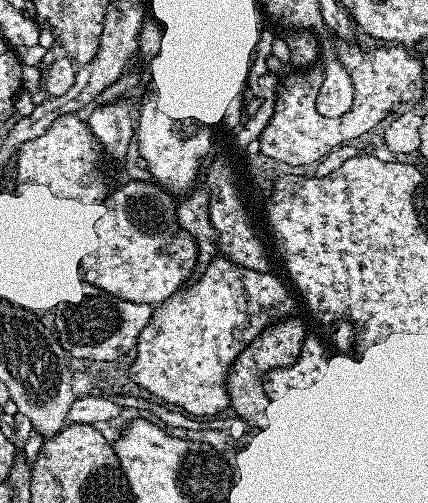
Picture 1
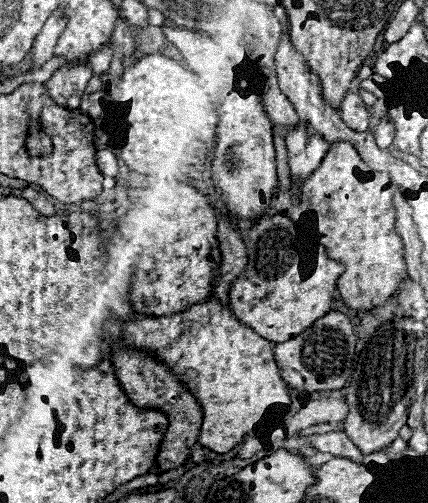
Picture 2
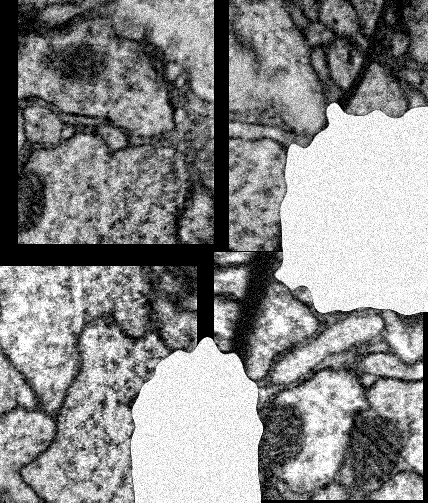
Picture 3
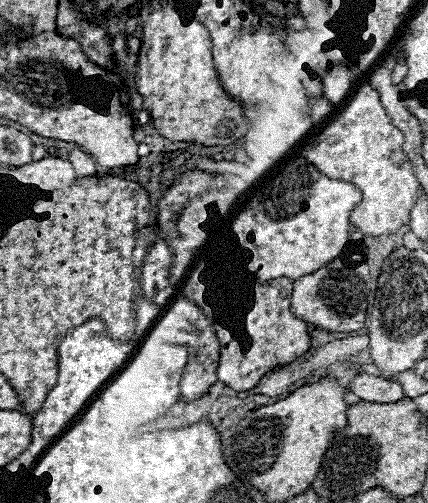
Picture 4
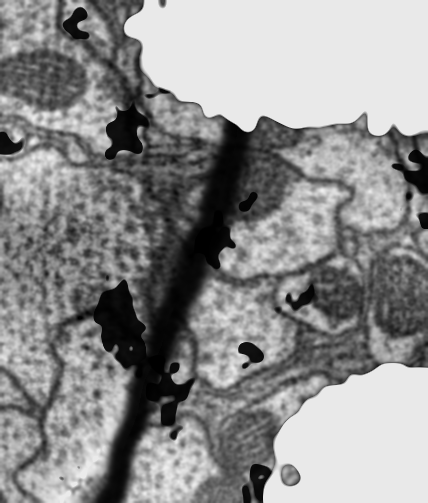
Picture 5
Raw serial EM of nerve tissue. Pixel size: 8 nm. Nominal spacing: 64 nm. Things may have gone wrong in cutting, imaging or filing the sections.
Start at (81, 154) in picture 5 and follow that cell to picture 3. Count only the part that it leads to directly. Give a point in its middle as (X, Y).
(117, 140)

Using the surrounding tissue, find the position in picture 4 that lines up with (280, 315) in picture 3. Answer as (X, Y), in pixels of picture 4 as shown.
(281, 332)

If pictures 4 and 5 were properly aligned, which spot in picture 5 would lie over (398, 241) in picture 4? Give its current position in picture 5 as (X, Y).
(397, 244)

